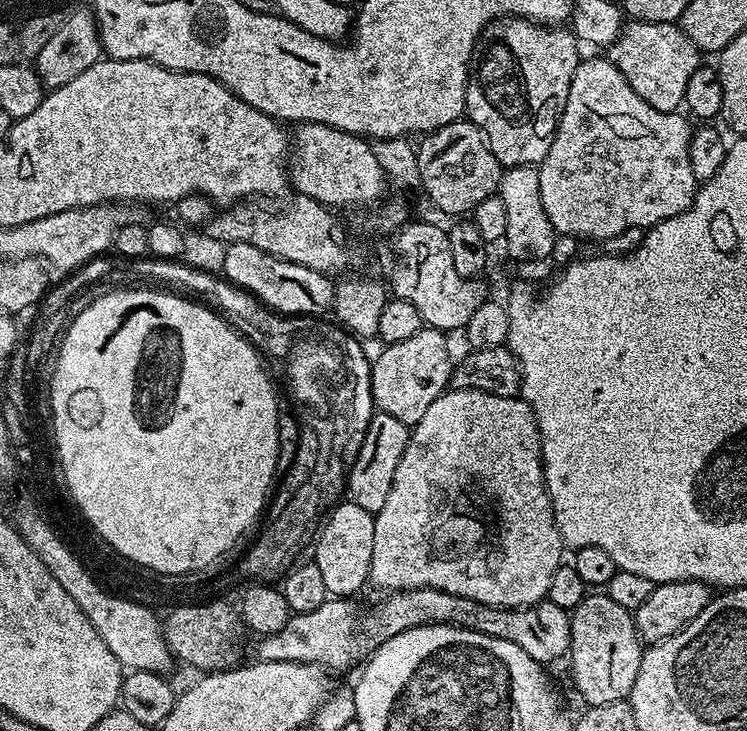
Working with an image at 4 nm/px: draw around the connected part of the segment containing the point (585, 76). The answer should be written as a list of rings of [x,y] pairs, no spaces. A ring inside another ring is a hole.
[[[596,54],[593,60],[581,59],[578,70],[574,70],[574,82],[570,82],[570,95],[566,98],[566,106],[560,115],[556,132],[552,135],[550,150],[544,161],[538,166],[538,186],[541,188],[542,207],[546,210],[546,218],[552,223],[554,232],[561,237],[577,236],[580,240],[612,240],[615,236],[630,231],[631,228],[647,230],[666,218],[675,218],[678,214],[682,214],[691,206],[698,191],[698,181],[694,178],[694,170],[690,168],[690,138],[694,128],[688,123],[690,120],[687,115],[679,111],[654,110],[650,102],[638,98],[638,94],[630,90],[630,82],[626,82],[626,78],[622,78],[618,68],[603,55]]]

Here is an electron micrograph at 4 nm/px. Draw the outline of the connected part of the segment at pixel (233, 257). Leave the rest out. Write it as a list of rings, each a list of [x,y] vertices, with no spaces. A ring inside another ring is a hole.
[[[234,243],[223,250],[224,279],[232,281],[238,288],[245,288],[263,304],[268,305],[273,313],[316,318],[319,317],[319,312],[324,312],[327,308],[329,311],[333,307],[334,284],[333,281],[328,281],[331,279],[325,273],[298,266],[298,262],[274,258],[266,254],[266,250],[258,250],[258,246],[253,244]]]

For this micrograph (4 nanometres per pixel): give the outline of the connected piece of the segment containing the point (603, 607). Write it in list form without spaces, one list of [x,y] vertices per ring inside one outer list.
[[[588,594],[584,601],[571,609],[572,617],[572,680],[580,691],[584,704],[598,705],[627,701],[632,694],[634,680],[638,678],[644,648],[636,633],[633,613],[618,606],[607,594]]]

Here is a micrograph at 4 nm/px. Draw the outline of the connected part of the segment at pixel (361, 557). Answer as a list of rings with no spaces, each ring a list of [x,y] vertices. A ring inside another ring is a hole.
[[[351,502],[337,503],[327,513],[316,540],[316,556],[314,563],[318,566],[322,579],[326,581],[326,590],[336,598],[352,598],[363,584],[369,583],[368,571],[370,558],[374,554],[374,522],[373,513],[362,510],[362,506]]]

